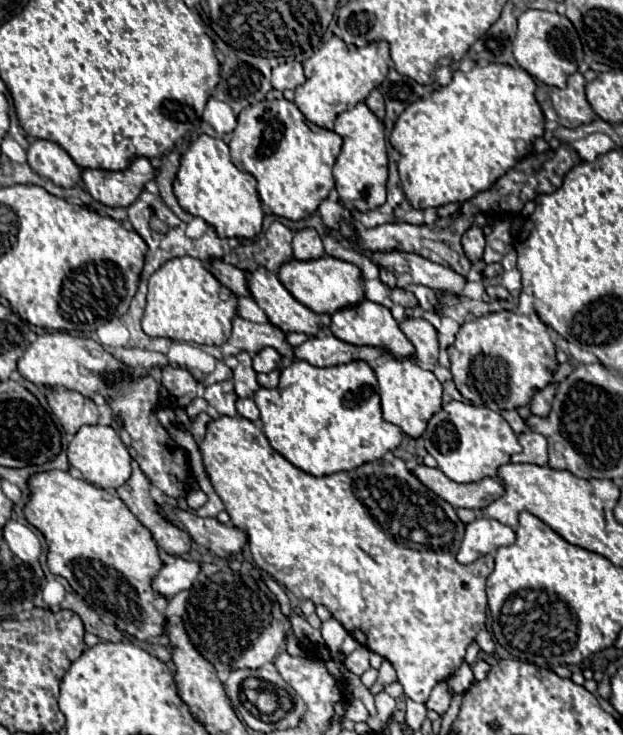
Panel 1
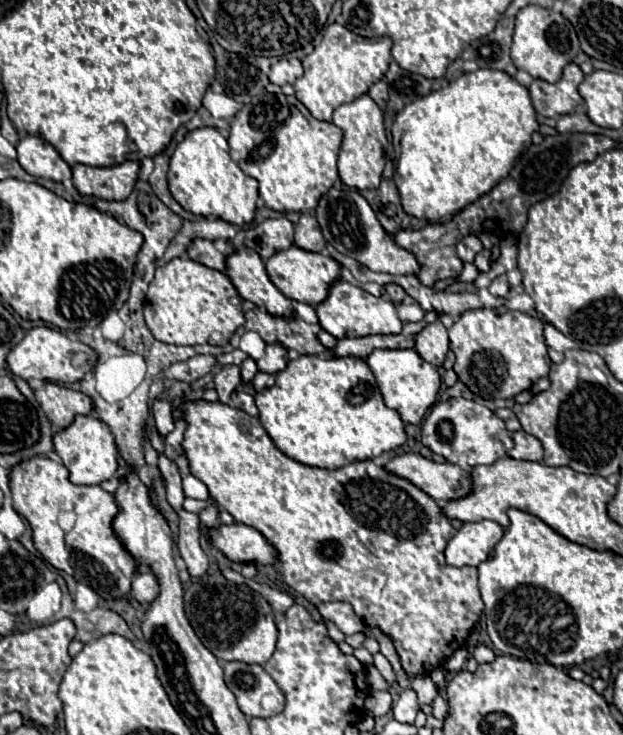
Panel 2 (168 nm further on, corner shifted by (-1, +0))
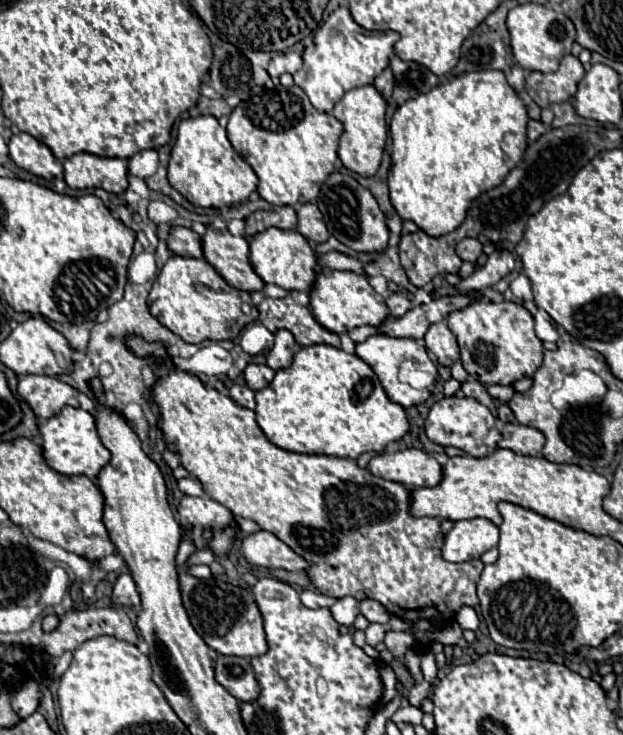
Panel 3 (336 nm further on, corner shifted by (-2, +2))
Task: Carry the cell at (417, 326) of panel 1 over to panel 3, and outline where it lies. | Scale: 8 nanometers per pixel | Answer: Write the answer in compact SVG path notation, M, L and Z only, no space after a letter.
M447 320L437 322L435 326L429 328L429 332L425 334L425 346L441 366L451 366L459 360L457 340L449 330Z

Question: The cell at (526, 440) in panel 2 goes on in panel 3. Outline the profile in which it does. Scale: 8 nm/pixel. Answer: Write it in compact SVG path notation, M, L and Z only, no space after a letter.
M507 422L501 428L501 440L499 448L509 448L517 454L527 454L527 456L539 456L545 444L545 436L531 426L523 426L519 422Z

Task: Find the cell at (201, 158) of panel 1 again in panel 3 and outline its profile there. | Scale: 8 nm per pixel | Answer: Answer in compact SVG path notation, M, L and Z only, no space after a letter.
M197 116L181 120L177 142L169 158L169 184L179 190L191 204L203 208L235 206L249 198L257 190L257 174L253 168L233 150L227 140L225 128L215 116Z

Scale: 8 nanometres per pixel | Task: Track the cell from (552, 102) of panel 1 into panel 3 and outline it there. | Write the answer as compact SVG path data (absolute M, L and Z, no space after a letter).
M567 54L561 60L557 72L529 72L525 78L525 90L533 98L533 102L537 102L541 108L547 108L547 104L571 100L583 74L585 70L579 58Z

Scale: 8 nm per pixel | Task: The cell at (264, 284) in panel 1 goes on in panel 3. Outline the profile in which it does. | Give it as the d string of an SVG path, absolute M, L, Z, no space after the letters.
M205 226L205 234L201 236L203 244L203 258L237 290L255 292L263 288L263 280L255 274L253 266L249 264L249 244L243 236L231 236L229 230L217 230L213 226Z

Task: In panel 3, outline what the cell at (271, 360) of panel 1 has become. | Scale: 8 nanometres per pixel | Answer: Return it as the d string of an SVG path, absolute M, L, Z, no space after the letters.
M277 330L275 344L273 344L271 352L267 354L267 366L271 366L273 370L287 368L293 360L295 350L297 350L297 342L295 342L293 334L289 330Z

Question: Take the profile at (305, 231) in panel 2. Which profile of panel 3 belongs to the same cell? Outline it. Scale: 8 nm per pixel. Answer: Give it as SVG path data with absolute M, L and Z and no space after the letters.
M313 202L299 204L297 216L299 216L297 232L303 234L309 242L325 242L329 238L327 226L323 222L323 214L319 212L317 204L313 204Z

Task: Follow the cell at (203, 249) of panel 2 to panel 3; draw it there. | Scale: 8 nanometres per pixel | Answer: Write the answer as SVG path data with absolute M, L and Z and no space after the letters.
M173 226L171 228L169 238L167 238L167 248L179 256L203 258L201 236L195 234L191 228L185 228L185 226Z

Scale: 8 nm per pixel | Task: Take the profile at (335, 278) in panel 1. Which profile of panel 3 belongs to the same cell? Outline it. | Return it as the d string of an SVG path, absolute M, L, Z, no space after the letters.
M267 228L257 232L249 240L249 262L253 270L263 278L267 284L281 286L285 290L301 290L309 292L315 282L315 264L317 256L311 244L295 230L281 230L281 228Z

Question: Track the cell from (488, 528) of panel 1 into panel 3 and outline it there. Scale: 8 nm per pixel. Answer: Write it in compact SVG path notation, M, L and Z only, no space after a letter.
M485 518L459 520L443 540L441 554L447 562L467 562L497 546L499 528Z

